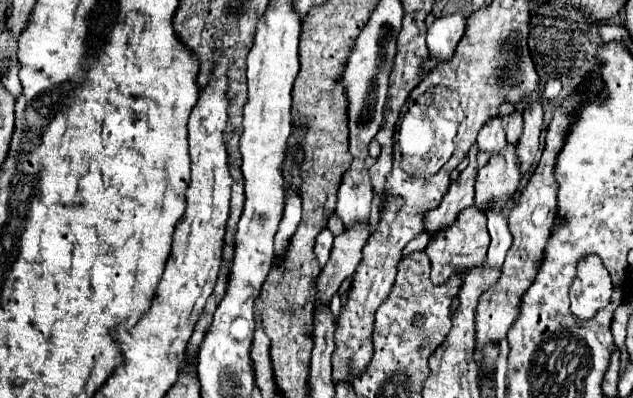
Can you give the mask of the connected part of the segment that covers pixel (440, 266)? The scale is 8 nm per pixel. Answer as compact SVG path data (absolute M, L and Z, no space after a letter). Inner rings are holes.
M477 206L463 210L457 216L457 222L453 222L449 230L441 230L441 234L433 234L433 238L425 248L425 254L431 258L431 280L435 284L443 284L453 272L465 274L469 268L481 266L487 256L487 246L489 246L489 232L485 226L485 214Z

